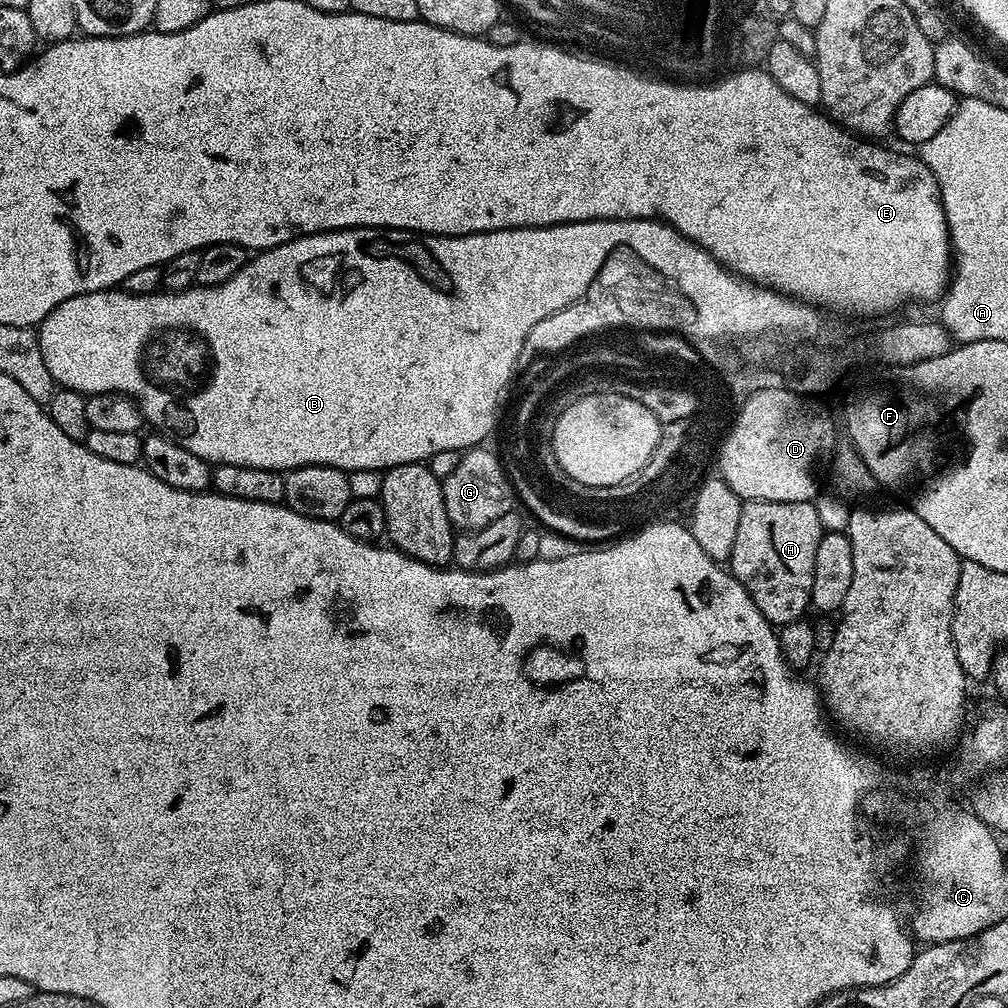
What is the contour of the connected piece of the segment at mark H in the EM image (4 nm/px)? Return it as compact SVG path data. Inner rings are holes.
M750 500L741 503L740 517L738 518L738 535L734 537L734 550L730 561L730 576L735 580L739 587L750 594L754 606L762 610L762 614L770 621L773 626L783 626L801 619L805 615L804 611L809 611L812 602L812 587L814 586L814 554L818 554L818 542L823 538L825 528L819 520L819 512L815 503L812 502L766 502L765 500Z

